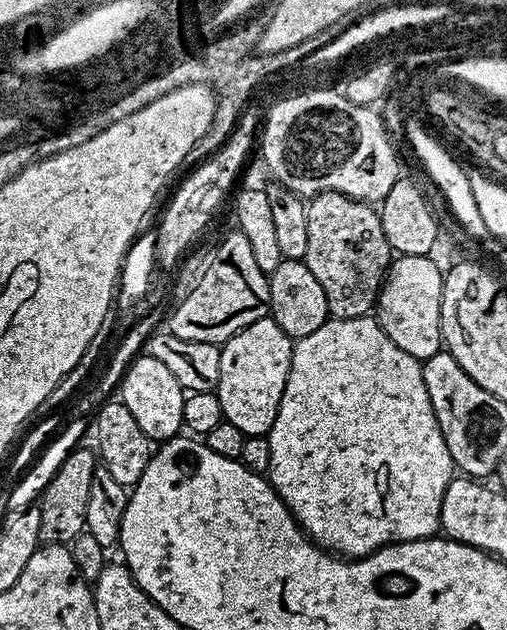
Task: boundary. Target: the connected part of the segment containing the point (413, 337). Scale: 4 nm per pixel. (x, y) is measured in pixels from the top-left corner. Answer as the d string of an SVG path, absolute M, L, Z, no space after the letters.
M399 256L392 259L387 278L379 289L379 325L393 343L405 350L405 354L420 362L444 347L441 334L441 294L445 272L433 261L431 256Z

